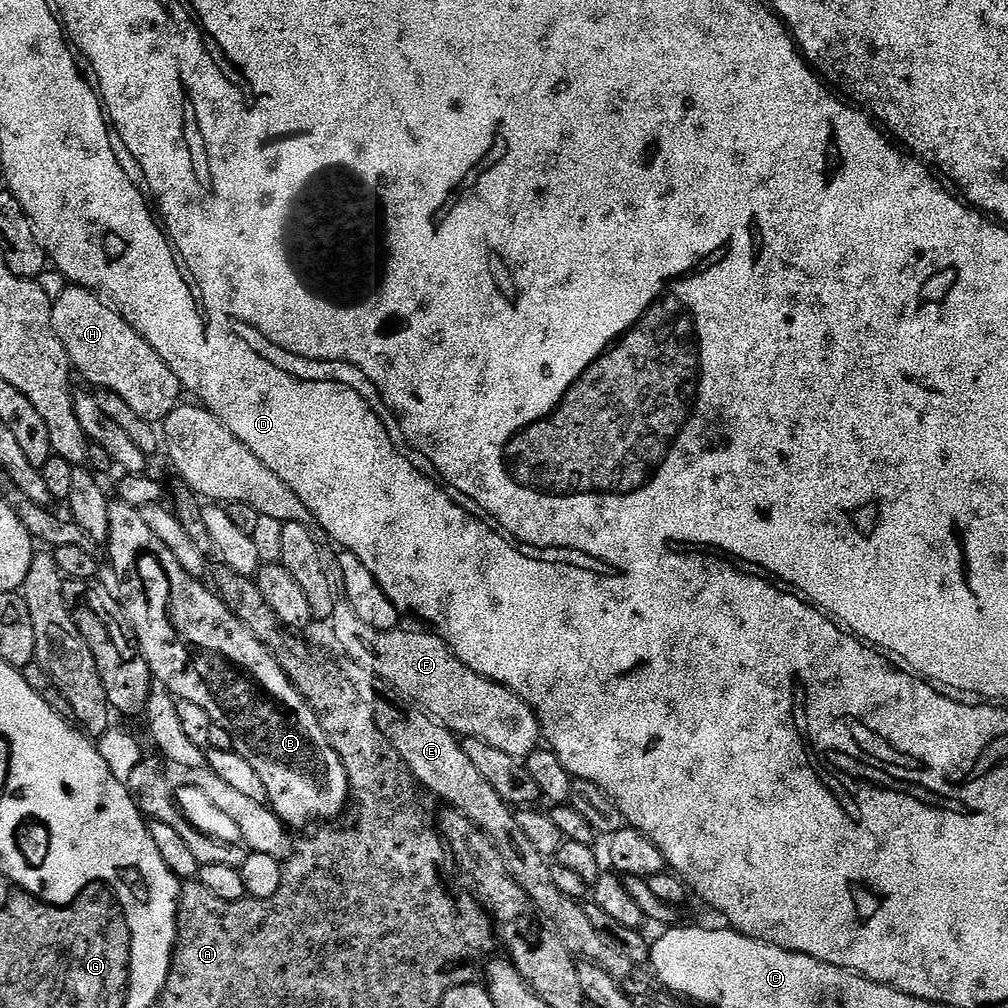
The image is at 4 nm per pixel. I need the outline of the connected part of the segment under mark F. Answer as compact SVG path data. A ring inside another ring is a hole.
M343 598L334 610L330 627L351 663L361 664L366 670L378 674L401 696L420 705L432 719L440 721L451 732L464 738L473 736L482 742L490 742L494 750L502 750L502 754L517 758L528 757L541 743L540 723L536 721L532 707L509 688L470 670L470 666L463 664L431 631L379 632L366 626Z

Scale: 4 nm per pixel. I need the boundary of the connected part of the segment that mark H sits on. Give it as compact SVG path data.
M68 286L54 300L52 325L68 351L71 367L75 371L77 368L90 383L97 384L97 389L121 396L126 406L143 420L163 422L181 403L180 383L167 362L97 293Z

